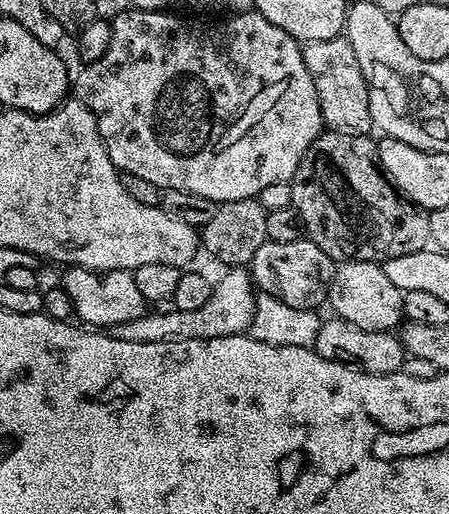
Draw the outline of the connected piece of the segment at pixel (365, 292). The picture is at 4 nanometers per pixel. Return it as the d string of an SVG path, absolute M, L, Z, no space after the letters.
M342 262L333 271L333 283L329 289L328 305L333 305L332 313L338 318L347 320L364 330L388 330L396 331L402 325L401 313L402 290L395 288L391 280L387 280L387 272L384 265L376 262Z

